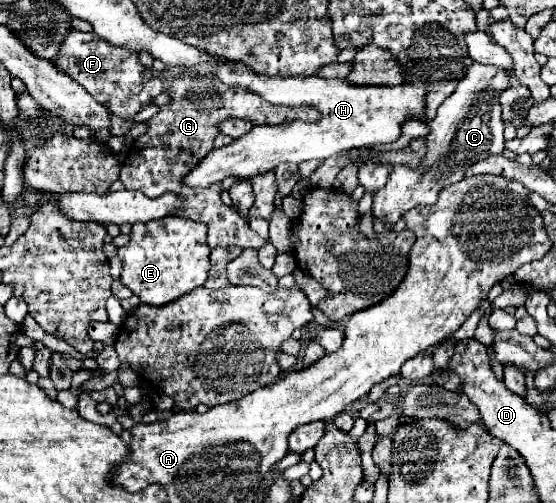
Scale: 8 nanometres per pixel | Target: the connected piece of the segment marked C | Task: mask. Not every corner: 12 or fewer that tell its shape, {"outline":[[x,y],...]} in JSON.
{"outline":[[472,64],[428,122],[420,168],[394,166],[374,220],[434,204],[504,152],[506,70]]}

